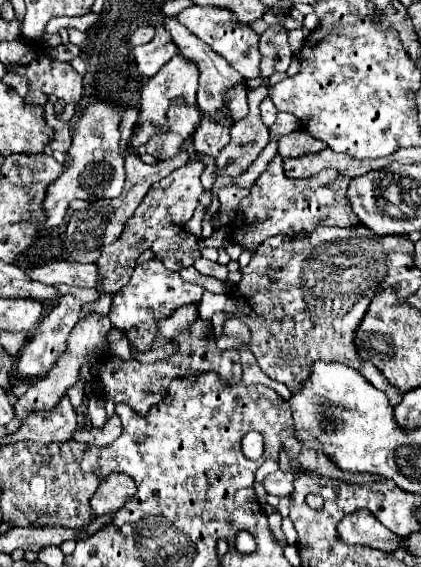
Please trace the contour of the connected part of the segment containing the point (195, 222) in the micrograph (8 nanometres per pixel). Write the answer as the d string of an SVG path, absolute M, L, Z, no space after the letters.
M198 204L192 218L186 223L185 228L191 232L193 235L201 239L201 232L202 232L202 219L206 214L207 210L202 206L202 204Z

